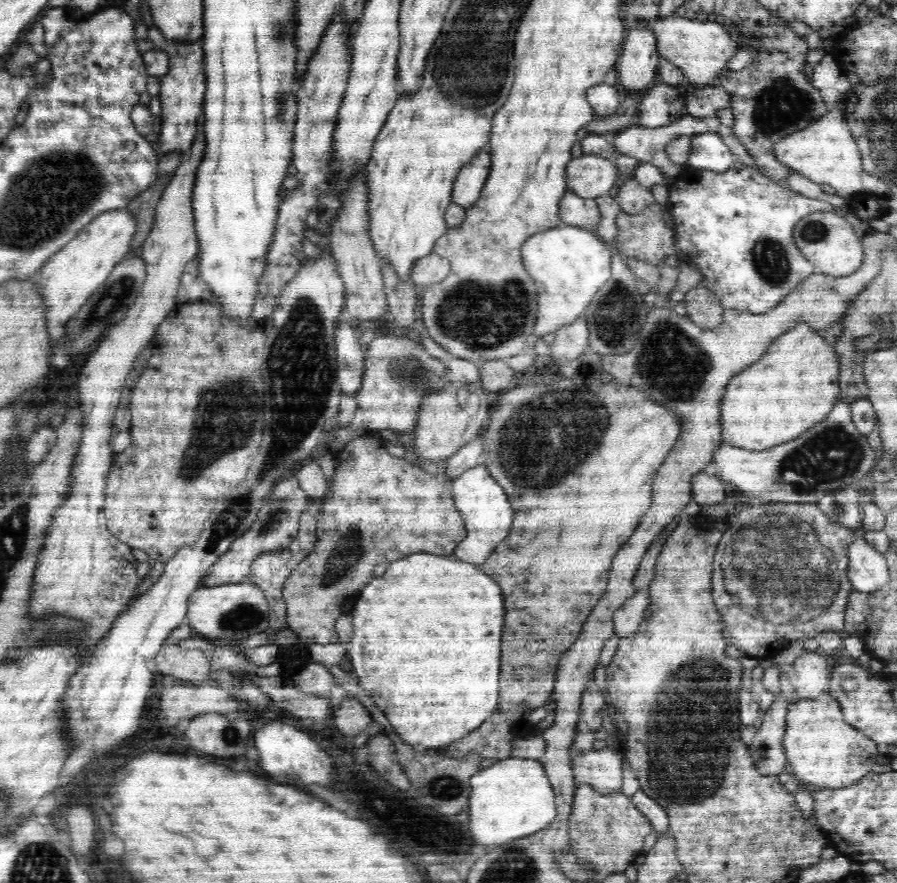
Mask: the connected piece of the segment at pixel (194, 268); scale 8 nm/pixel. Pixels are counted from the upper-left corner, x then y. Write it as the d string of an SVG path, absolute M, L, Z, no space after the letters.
M198 256L187 262L182 276L180 288L177 294L178 305L189 303L190 301L216 302L216 295L210 291L210 287L200 279L200 269L198 269Z

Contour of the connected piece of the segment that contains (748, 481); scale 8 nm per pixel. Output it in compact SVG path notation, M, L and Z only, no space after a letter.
M838 396L830 416L796 440L761 451L722 446L714 452L708 470L722 481L734 484L743 496L762 498L764 503L817 503L826 492L848 484L862 486L878 457L879 453L868 443L868 436L860 433L854 424L849 405Z

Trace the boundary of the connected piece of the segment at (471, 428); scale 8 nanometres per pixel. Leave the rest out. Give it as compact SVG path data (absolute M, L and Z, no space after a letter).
M447 382L435 393L423 397L414 430L414 453L419 461L441 461L449 459L459 448L478 436L491 416L493 407L490 396L483 391L482 383Z

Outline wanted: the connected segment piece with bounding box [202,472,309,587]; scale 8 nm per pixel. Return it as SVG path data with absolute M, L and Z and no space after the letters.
M292 472L282 478L280 482L276 482L272 494L266 498L264 507L253 526L240 539L234 540L230 551L222 554L216 560L216 563L212 564L209 576L203 581L202 586L214 587L216 585L244 582L248 580L251 564L259 554L290 548L290 544L298 536L300 517L302 513L306 512L306 504L308 503L309 498L300 488L296 472Z

